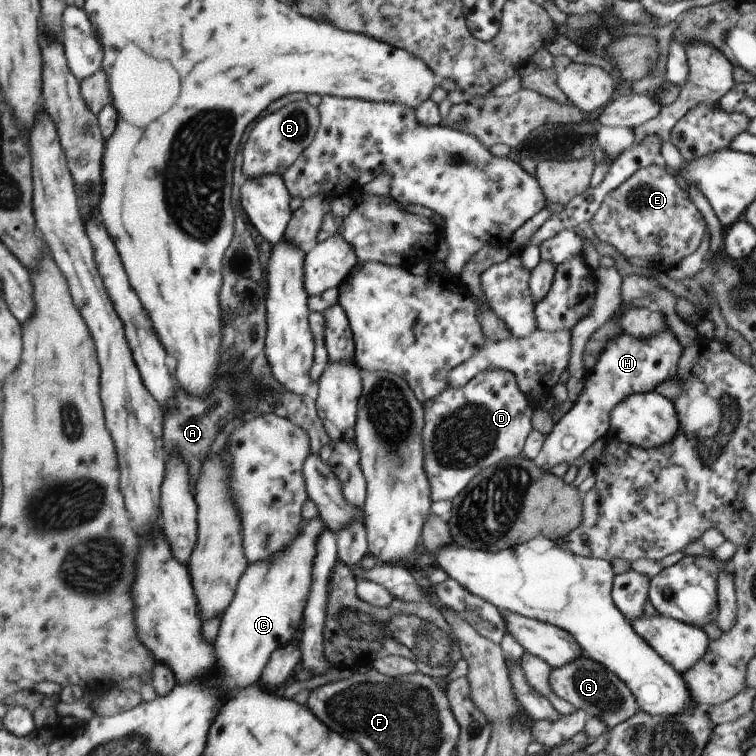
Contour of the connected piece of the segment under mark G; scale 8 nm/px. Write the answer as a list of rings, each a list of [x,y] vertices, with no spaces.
[[[581,656],[577,660],[571,660],[569,664],[561,668],[550,669],[548,684],[558,697],[568,701],[577,710],[583,710],[588,717],[598,718],[603,724],[603,732],[595,738],[595,741],[584,747],[582,750],[587,755],[593,755],[604,750],[607,744],[607,732],[616,724],[632,718],[640,711],[632,692],[629,692],[628,685],[618,678],[614,673],[609,672],[604,665],[597,664],[592,658]]]

